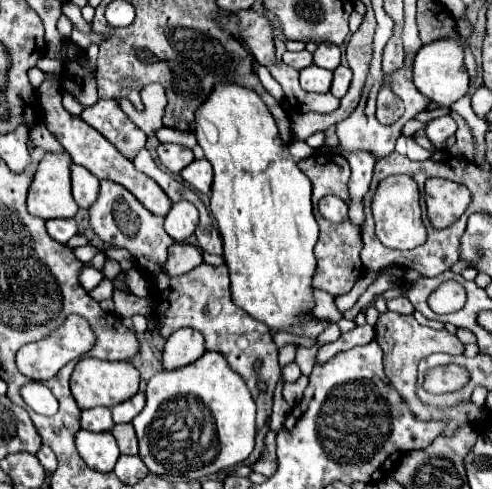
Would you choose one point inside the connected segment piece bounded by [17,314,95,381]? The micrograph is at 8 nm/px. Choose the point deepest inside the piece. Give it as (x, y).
(42, 360)

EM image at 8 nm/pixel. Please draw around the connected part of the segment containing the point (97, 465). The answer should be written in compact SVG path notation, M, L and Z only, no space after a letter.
M81 429L75 437L75 443L83 461L95 471L113 471L121 455L115 437L109 431L93 433Z

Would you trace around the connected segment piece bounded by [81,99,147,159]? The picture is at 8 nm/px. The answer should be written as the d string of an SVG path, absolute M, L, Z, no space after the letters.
M101 99L95 105L85 107L81 119L109 139L127 159L133 159L135 153L145 147L147 135L119 109L113 99Z

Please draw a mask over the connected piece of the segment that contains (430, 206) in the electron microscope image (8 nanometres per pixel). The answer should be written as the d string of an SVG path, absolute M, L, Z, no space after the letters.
M445 179L425 181L425 205L427 217L435 229L445 229L453 225L461 213L467 209L471 193L463 185Z

